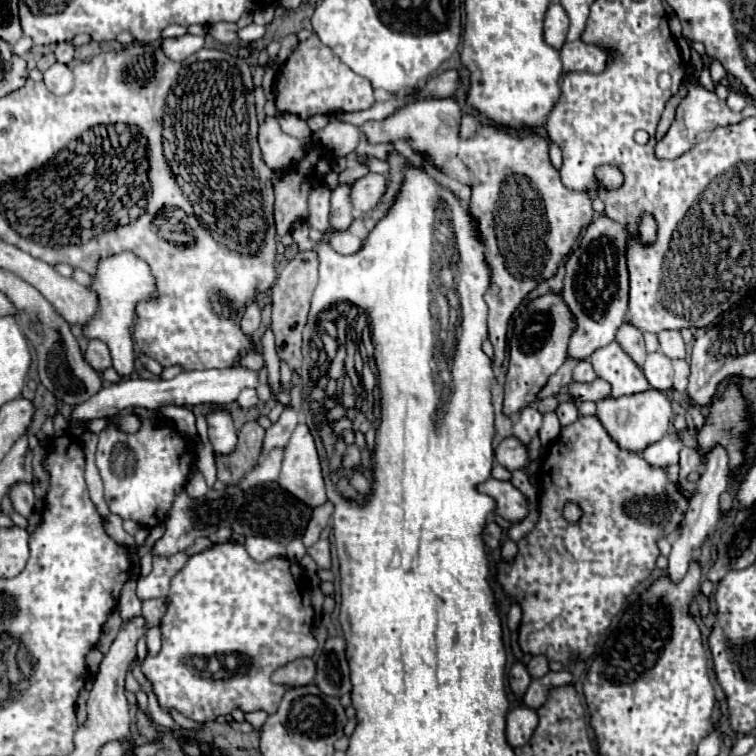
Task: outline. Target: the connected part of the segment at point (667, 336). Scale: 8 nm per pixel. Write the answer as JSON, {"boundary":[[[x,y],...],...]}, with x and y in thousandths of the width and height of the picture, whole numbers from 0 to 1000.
{"boundary":[[[874,438],[869,446],[872,446],[874,464],[885,475],[906,475],[906,454],[898,438]]]}

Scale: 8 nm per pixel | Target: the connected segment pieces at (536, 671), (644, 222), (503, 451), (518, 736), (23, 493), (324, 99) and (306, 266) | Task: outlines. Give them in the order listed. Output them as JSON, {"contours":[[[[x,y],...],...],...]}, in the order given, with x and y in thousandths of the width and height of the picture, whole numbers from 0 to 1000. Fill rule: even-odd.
{"contours":[[[[708,866],[708,869],[697,877],[697,885],[700,885],[700,890],[702,890],[705,898],[713,898],[713,896],[718,896],[721,890],[726,890],[726,874],[724,874],[721,866]]],[[[848,284],[845,298],[843,298],[843,313],[858,324],[869,316],[869,292],[864,290],[864,284]]],[[[671,578],[663,583],[663,589],[655,597],[655,607],[673,623],[681,620],[694,620],[700,602],[697,602],[697,591],[684,581],[684,578]]],[[[684,935],[671,946],[671,980],[676,988],[689,988],[700,980],[710,962],[710,943],[697,935]]],[[[20,639],[12,647],[12,657],[17,665],[17,673],[22,679],[28,679],[30,684],[38,684],[44,676],[44,665],[46,665],[46,655],[44,655],[44,644],[38,639]]],[[[417,44],[393,60],[366,99],[366,144],[396,152],[398,157],[409,157],[419,149],[438,152],[451,144],[488,144],[493,134],[491,110],[451,83],[451,78],[427,60]]],[[[396,332],[380,351],[369,358],[369,366],[361,377],[361,440],[366,451],[366,467],[385,488],[398,485],[398,438],[406,427],[411,388],[419,377],[419,335],[417,332]]]]}

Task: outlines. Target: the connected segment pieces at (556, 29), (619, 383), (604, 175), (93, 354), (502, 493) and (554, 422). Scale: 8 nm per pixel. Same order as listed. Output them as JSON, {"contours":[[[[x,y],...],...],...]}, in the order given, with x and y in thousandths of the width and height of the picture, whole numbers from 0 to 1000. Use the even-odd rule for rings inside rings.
{"contours":[[[[739,4],[726,7],[724,20],[721,20],[721,33],[718,33],[721,57],[739,67],[742,60],[747,57],[750,41],[753,41],[753,22],[750,22],[747,12]]],[[[816,451],[806,454],[800,462],[790,462],[779,472],[790,499],[800,501],[808,509],[811,528],[824,522],[840,522],[858,515],[858,507],[851,491],[837,480],[837,475],[816,456]]],[[[811,221],[790,224],[790,234],[798,245],[821,245],[821,229],[816,229],[816,224]]],[[[118,451],[118,459],[112,464],[112,478],[128,491],[128,493],[136,493],[142,485],[147,485],[147,467],[144,467],[144,459],[136,454],[136,451]]],[[[644,634],[642,639],[634,642],[634,647],[644,655],[649,655],[657,663],[657,679],[676,689],[676,692],[687,692],[689,687],[697,684],[700,679],[700,668],[694,655],[681,647],[673,636],[657,636],[657,634]]],[[[724,546],[718,552],[718,565],[713,570],[713,578],[716,578],[718,591],[726,591],[729,586],[734,586],[737,578],[739,578],[739,570],[742,570],[742,562],[739,562],[737,549],[734,546]]]]}

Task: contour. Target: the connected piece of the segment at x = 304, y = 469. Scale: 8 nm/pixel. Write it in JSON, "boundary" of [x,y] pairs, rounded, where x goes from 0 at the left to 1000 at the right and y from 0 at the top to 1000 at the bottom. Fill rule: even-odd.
{"boundary":[[[403,560],[393,562],[380,591],[374,594],[369,642],[409,671],[419,671],[433,663],[422,602]]]}

